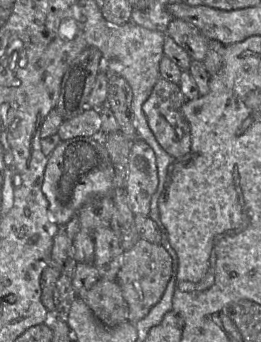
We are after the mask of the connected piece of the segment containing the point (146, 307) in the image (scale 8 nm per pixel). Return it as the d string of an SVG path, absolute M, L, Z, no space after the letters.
M140 239L131 249L124 251L116 282L128 304L129 322L136 324L148 315L161 300L172 277L174 260L163 246Z

